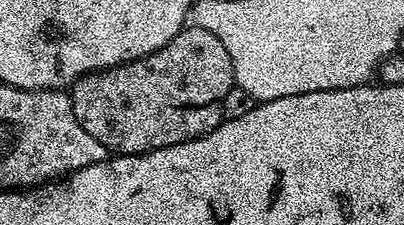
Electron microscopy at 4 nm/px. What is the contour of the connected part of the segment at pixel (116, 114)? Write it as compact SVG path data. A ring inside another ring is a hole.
M188 24L158 52L82 76L72 83L70 97L78 124L109 152L145 154L218 128L225 119L222 100L233 84L230 55L218 36Z

